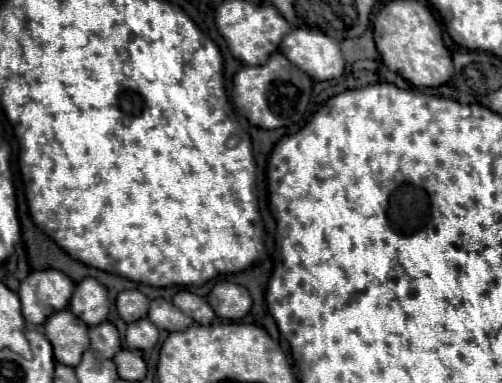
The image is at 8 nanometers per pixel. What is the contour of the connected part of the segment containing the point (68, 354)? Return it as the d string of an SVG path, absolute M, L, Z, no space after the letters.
M69 310L51 314L51 318L45 322L45 336L53 346L55 360L65 366L77 366L83 352L89 348L87 330L89 328Z

